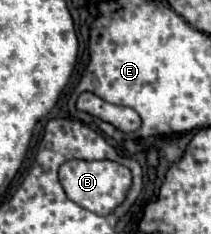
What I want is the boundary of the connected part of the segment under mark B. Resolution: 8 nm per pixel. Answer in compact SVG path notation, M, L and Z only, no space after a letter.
M72 159L60 167L60 181L66 191L66 195L78 203L80 207L94 211L98 215L110 215L120 205L132 185L132 173L128 167L116 163L116 161L84 161L84 159Z

